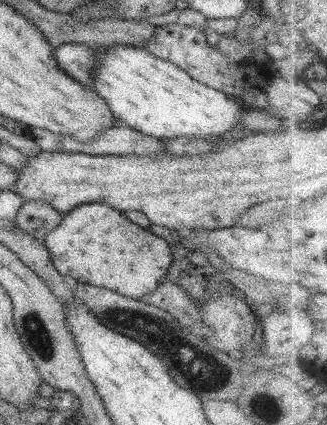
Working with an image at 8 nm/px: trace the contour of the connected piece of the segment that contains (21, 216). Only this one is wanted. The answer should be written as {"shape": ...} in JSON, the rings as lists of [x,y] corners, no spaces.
{"shape":[[[25,201],[16,216],[16,224],[28,236],[44,241],[46,235],[62,221],[62,213],[45,201]]]}

